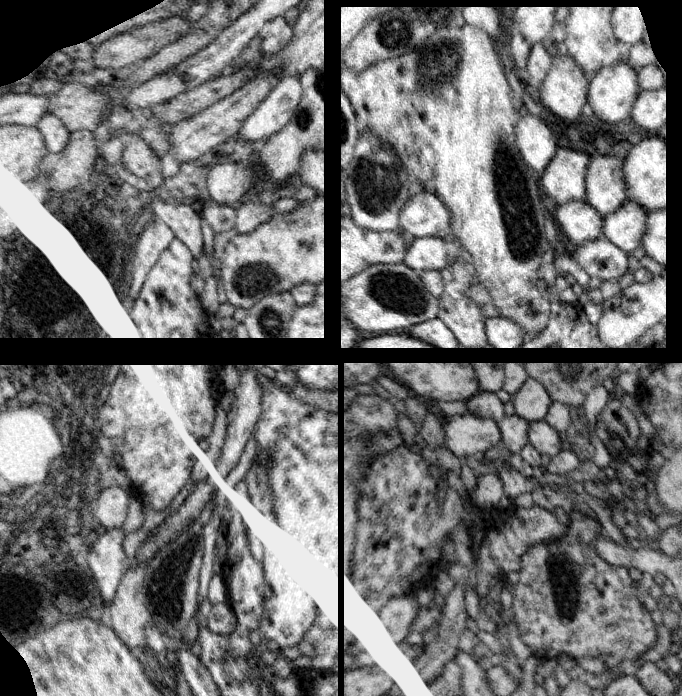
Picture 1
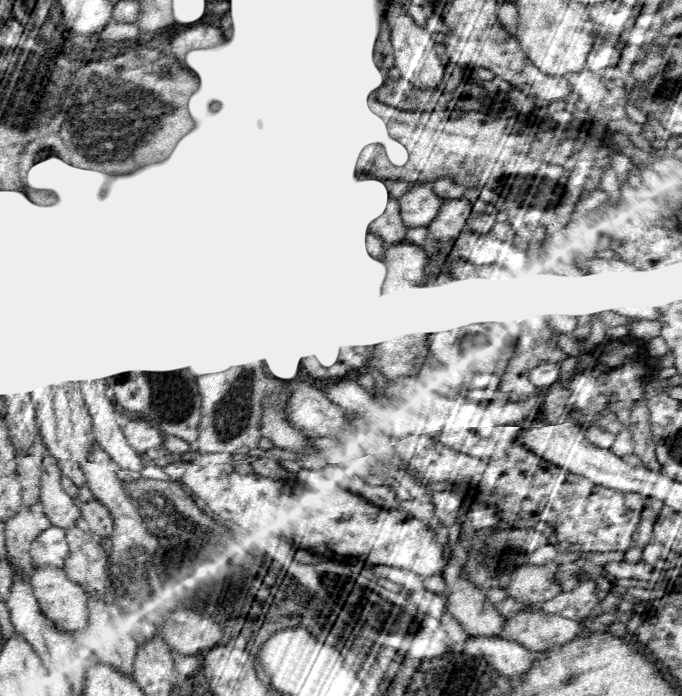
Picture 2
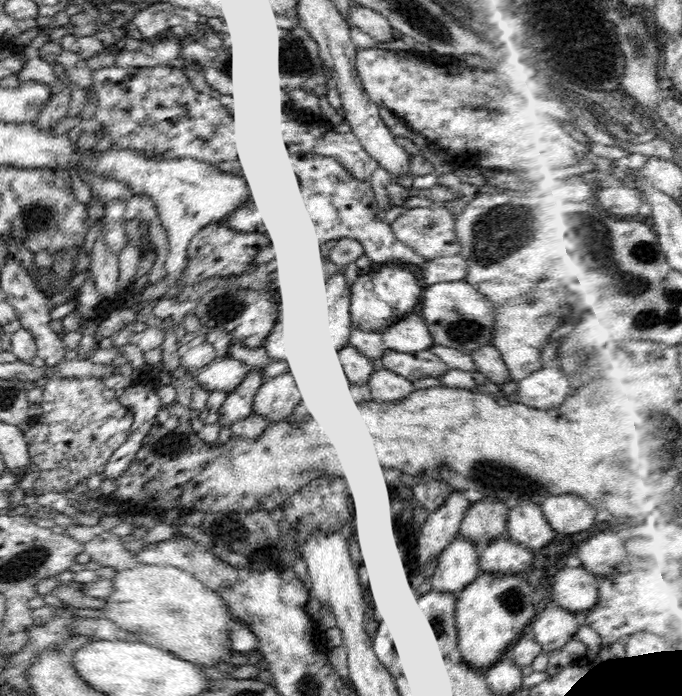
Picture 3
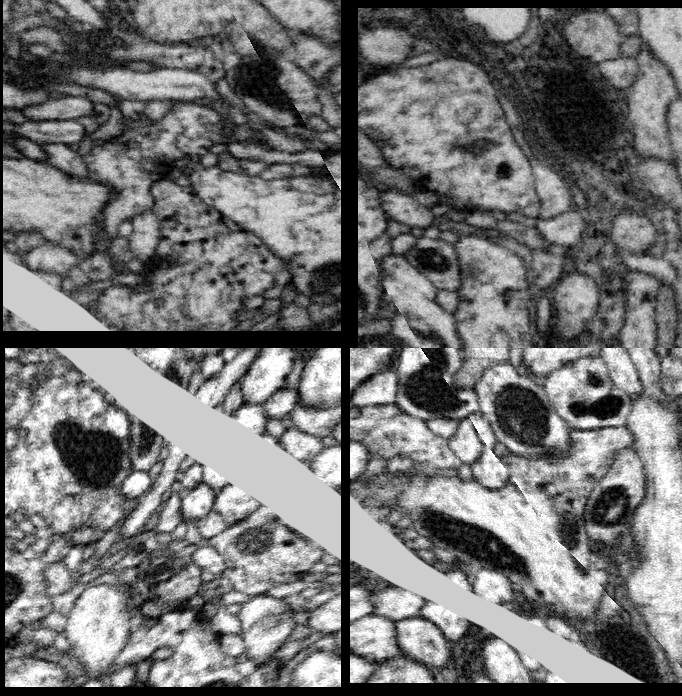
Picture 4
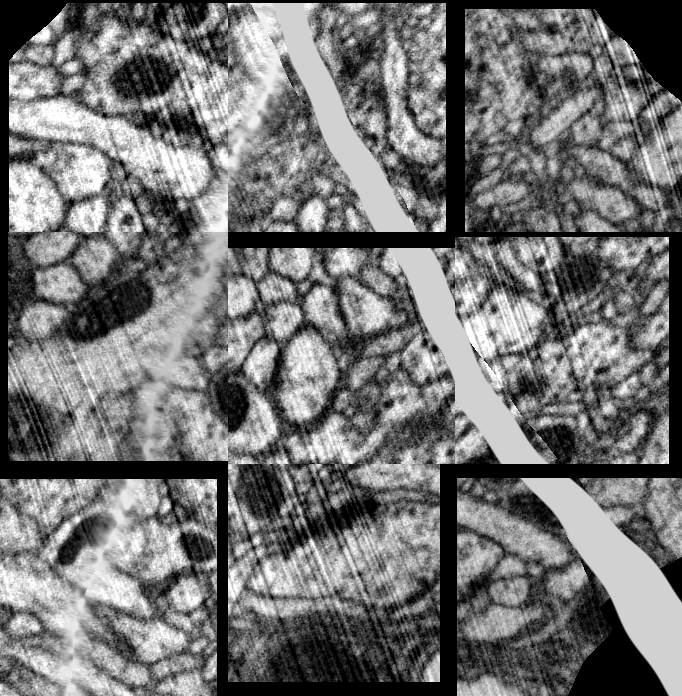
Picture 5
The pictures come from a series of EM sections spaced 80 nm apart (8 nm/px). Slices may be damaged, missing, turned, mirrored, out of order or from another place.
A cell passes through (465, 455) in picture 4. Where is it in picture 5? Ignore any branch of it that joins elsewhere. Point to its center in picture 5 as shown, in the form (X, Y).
(187, 372)

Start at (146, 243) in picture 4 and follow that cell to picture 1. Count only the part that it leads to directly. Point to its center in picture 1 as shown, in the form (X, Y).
(391, 625)

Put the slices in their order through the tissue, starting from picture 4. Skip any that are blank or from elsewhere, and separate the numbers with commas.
4, 1, 5, 3, 2

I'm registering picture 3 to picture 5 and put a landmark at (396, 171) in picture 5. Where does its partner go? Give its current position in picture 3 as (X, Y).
(178, 388)

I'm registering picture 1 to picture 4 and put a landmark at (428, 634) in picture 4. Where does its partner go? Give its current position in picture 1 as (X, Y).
(606, 180)

